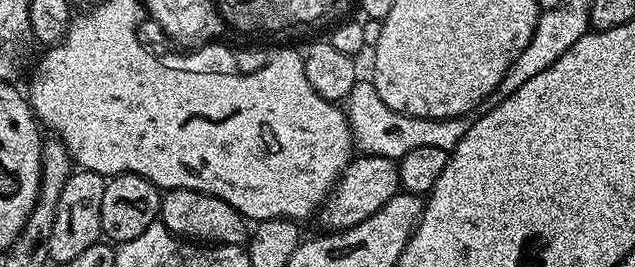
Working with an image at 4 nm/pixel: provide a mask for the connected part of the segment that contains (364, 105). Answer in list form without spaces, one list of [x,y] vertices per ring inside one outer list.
[[[370,80],[357,81],[356,87],[348,93],[346,113],[355,149],[360,154],[373,154],[393,160],[406,156],[406,152],[414,152],[414,148],[442,148],[450,152],[458,140],[466,136],[470,125],[467,117],[419,118],[394,112],[394,108],[390,108],[390,104],[378,96],[376,85]]]

